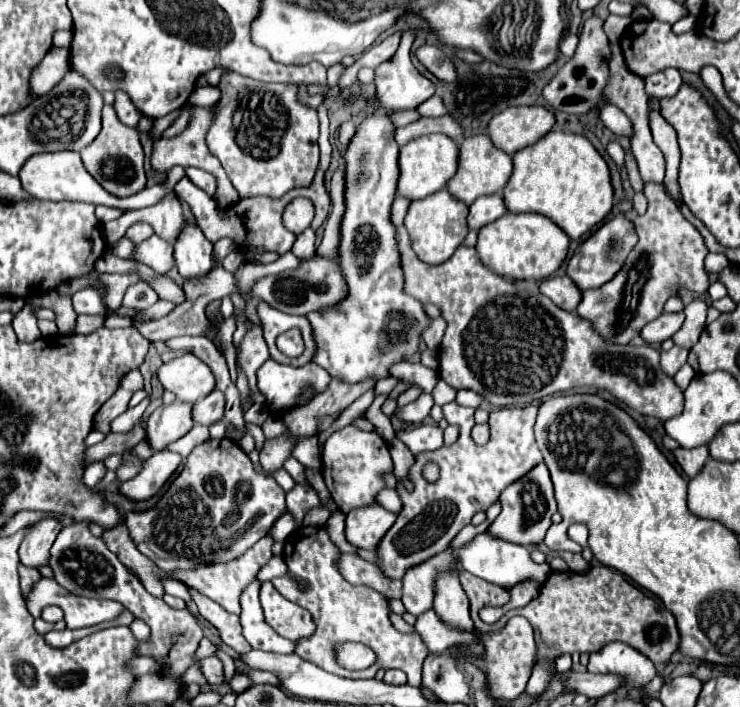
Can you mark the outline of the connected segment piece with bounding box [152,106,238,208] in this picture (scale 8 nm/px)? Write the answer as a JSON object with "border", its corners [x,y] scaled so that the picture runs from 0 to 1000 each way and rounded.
{"border":[[[257,150],[257,173],[254,173],[254,181],[235,192],[235,195],[216,195],[208,201],[208,218],[205,218],[205,238],[216,246],[224,246],[232,235],[262,235],[262,238],[270,238],[270,240],[278,240],[284,243],[292,255],[295,255],[295,272],[289,277],[289,283],[295,286],[297,294],[305,294],[311,291],[314,286],[322,286],[322,272],[316,269],[316,263],[311,260],[305,243],[300,240],[297,229],[289,223],[289,218],[284,218],[284,209],[278,207],[278,190],[284,184],[284,173],[289,167],[289,158],[292,150]]]}

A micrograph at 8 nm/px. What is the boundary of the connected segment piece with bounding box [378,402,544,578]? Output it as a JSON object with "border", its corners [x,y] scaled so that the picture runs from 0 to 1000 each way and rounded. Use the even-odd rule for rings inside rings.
{"border":[[[608,569],[600,571],[597,580],[600,587],[612,587],[611,600],[622,603],[622,617],[608,631],[559,645],[559,659],[551,668],[551,679],[559,685],[559,696],[549,696],[543,682],[535,685],[535,696],[543,707],[543,724],[511,769],[511,803],[522,818],[541,818],[554,801],[562,801],[603,778],[614,758],[630,741],[635,741],[643,724],[651,724],[662,713],[668,713],[684,687],[695,685],[700,676],[705,676],[711,668],[727,659],[727,653],[735,651],[722,625],[722,597],[727,588],[724,571],[665,583],[662,622],[654,631],[646,631],[635,617],[642,600],[635,577],[624,577],[616,569]],[[581,651],[595,656],[595,679],[589,685],[578,685],[570,676],[570,659]]]}

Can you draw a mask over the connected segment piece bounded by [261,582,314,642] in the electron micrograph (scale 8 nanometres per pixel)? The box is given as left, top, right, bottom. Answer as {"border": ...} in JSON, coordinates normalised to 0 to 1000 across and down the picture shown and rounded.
{"border":[[[357,823],[353,851],[357,851],[359,883],[381,902],[403,908],[403,902],[419,902],[424,897],[424,877],[416,863],[408,863],[403,854],[381,846],[381,840],[370,835],[368,823]]]}

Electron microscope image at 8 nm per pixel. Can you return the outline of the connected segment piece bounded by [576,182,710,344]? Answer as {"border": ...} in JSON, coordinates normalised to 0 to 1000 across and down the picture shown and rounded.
{"border":[[[870,260],[870,274],[876,280],[876,297],[870,306],[854,308],[862,345],[851,356],[843,379],[805,410],[792,410],[786,427],[778,436],[784,450],[795,450],[803,467],[830,487],[849,487],[865,467],[895,444],[897,427],[905,421],[908,407],[927,407],[941,416],[957,413],[959,388],[951,382],[951,365],[957,351],[949,331],[919,303],[914,286],[900,274],[895,260]]]}

